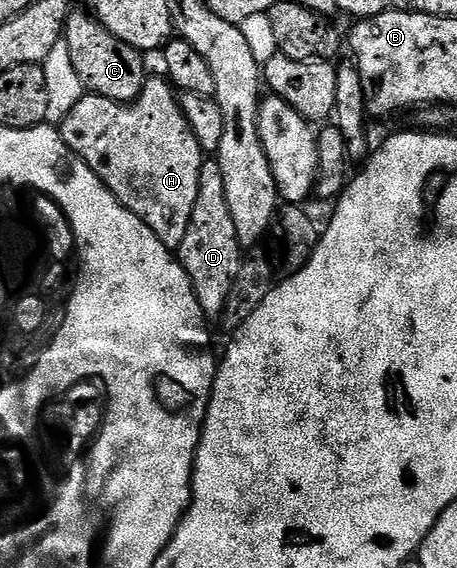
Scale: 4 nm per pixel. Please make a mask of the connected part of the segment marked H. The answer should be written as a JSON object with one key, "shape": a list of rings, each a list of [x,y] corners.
{"shape":[[[146,78],[140,97],[132,103],[118,106],[110,115],[111,104],[107,97],[92,93],[82,95],[75,109],[71,109],[71,113],[67,113],[65,120],[59,124],[59,130],[62,141],[100,177],[105,188],[130,213],[139,217],[139,221],[147,224],[165,247],[177,249],[187,233],[187,225],[195,209],[195,197],[199,197],[203,152],[185,114],[181,112],[173,84],[168,78],[160,78]]]}

